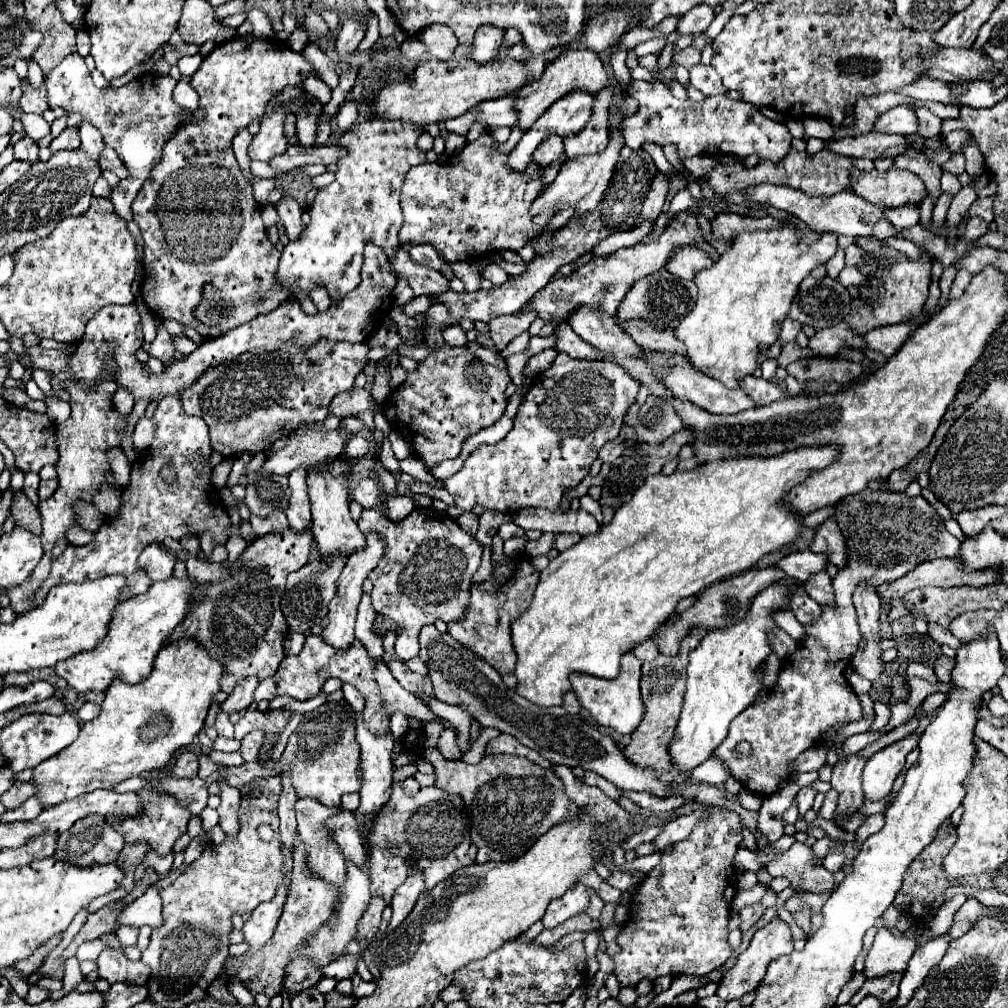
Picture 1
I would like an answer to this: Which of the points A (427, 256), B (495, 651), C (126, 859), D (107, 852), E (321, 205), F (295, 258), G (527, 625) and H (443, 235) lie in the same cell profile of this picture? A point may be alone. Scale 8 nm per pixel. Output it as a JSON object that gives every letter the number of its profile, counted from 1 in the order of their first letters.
{"A":1,"B":2,"C":3,"D":4,"E":5,"F":5,"G":6,"H":7}

